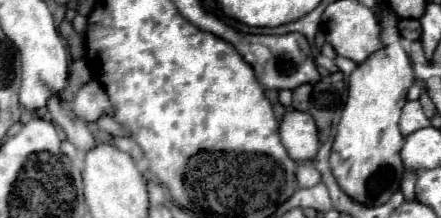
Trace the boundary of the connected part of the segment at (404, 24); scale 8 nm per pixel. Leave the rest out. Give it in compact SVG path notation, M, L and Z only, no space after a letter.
M400 18L398 20L398 30L402 34L402 38L406 42L412 42L412 40L418 40L422 30L420 30L420 22L414 20L414 18Z

